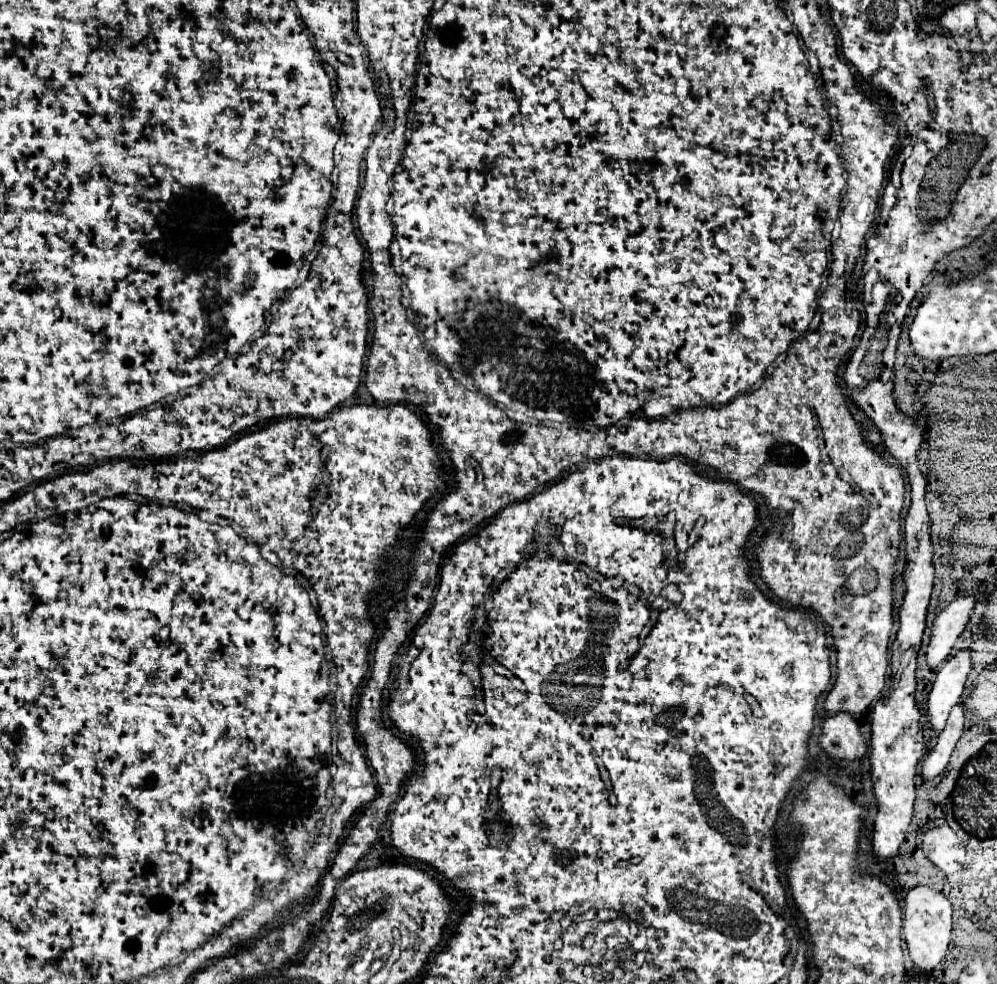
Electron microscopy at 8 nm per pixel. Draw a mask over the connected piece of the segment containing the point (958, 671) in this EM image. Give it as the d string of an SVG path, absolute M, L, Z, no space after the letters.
M965 650L953 654L937 672L927 702L927 716L935 732L941 732L945 728L951 708L959 702L963 694L969 672L971 672L971 656Z

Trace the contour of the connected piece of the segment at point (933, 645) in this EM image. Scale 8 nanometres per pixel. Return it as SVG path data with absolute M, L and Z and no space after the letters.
M959 596L955 598L933 622L931 642L927 648L927 664L931 668L937 668L941 662L945 662L955 646L955 640L965 630L971 612L975 608L973 596Z

